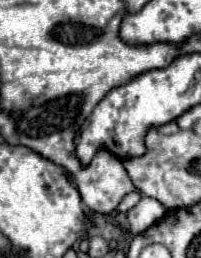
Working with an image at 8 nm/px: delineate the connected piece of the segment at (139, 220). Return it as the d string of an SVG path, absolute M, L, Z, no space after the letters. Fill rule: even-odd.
M143 196L139 200L137 206L133 206L129 212L127 212L127 220L129 220L129 232L135 236L135 234L141 234L145 232L149 226L153 226L155 222L159 222L159 218L165 214L165 206L159 204L155 198L147 198Z

